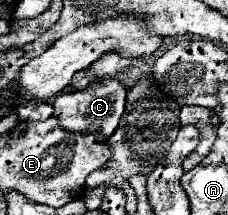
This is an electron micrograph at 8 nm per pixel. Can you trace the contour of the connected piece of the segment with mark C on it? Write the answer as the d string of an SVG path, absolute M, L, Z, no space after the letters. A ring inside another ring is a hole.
M117 78L99 80L99 82L93 82L85 90L59 94L53 104L55 116L71 132L99 132L99 138L109 138L115 132L119 118L125 110L125 96L127 96L127 90ZM75 114L79 114L79 116L75 116Z

